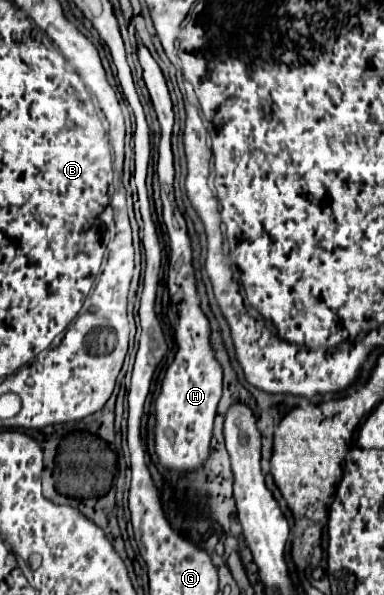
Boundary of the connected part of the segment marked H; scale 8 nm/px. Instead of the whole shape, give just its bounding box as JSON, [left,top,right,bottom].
[139,45,221,471]

